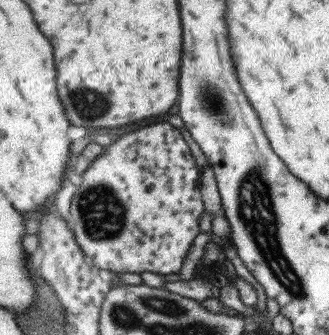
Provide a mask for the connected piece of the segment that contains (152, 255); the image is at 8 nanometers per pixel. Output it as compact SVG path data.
M155 122L134 131L122 133L109 145L104 146L101 149L101 154L98 154L97 158L94 158L92 163L81 173L82 181L73 193L68 209L72 219L70 223L72 223L74 241L82 250L83 255L90 259L91 265L103 271L104 274L120 272L141 274L142 272L150 272L163 276L168 275L168 273L178 272L183 259L188 253L188 248L192 245L192 240L199 233L200 215L205 211L201 193L199 192L198 176L199 168L194 163L194 158L192 158L188 146L182 140L179 130L174 128L170 122Z

